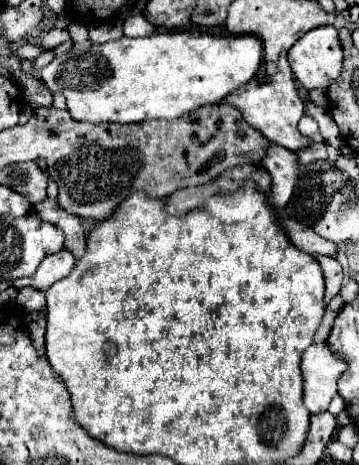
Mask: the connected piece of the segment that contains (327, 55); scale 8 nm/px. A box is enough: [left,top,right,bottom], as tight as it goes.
[289,26,343,90]

